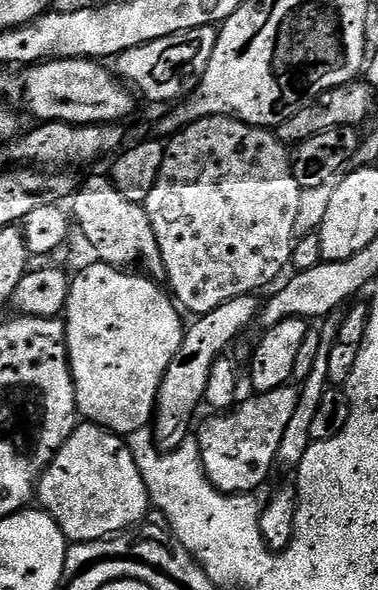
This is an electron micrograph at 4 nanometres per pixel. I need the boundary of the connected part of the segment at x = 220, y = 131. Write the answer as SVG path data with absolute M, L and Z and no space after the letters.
M209 116L175 132L165 141L165 146L164 166L160 166L156 186L152 186L152 194L148 194L144 207L146 213L152 218L152 230L156 230L156 242L160 246L160 254L166 267L165 279L170 280L168 288L173 299L187 313L194 312L193 315L199 317L216 310L216 306L224 306L224 302L232 298L261 293L261 288L268 287L285 268L288 268L290 255L296 243L294 231L298 228L298 215L302 212L304 190L294 177L294 171L290 165L292 156L287 145L283 144L273 131L254 128L243 120L235 120L233 116Z

